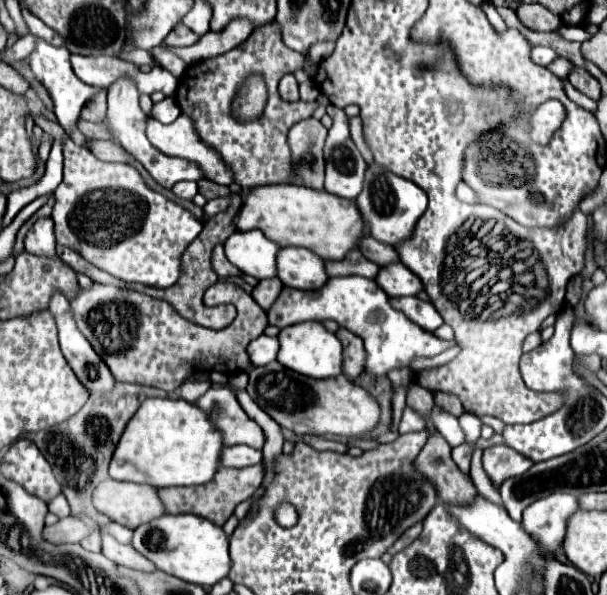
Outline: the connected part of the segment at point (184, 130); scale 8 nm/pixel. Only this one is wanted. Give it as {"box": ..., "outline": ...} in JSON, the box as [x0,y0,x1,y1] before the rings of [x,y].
{"box":[140,94,233,186],"outline":[[[142,94],[140,97],[140,107],[147,118],[147,138],[149,138],[149,142],[151,142],[159,152],[163,152],[163,154],[167,154],[167,156],[175,156],[175,158],[185,158],[185,160],[197,164],[197,166],[201,168],[201,172],[203,172],[203,178],[207,178],[207,180],[211,180],[211,182],[215,180],[217,184],[225,184],[225,186],[229,186],[229,184],[233,182],[233,176],[231,176],[231,172],[227,170],[227,166],[223,164],[223,160],[219,158],[219,154],[217,154],[213,148],[209,148],[205,142],[201,142],[201,138],[197,136],[197,132],[195,132],[193,122],[191,122],[189,116],[181,114],[173,124],[165,126],[165,124],[157,122],[155,118],[151,118],[151,106],[153,106],[153,101],[150,96]]]}

